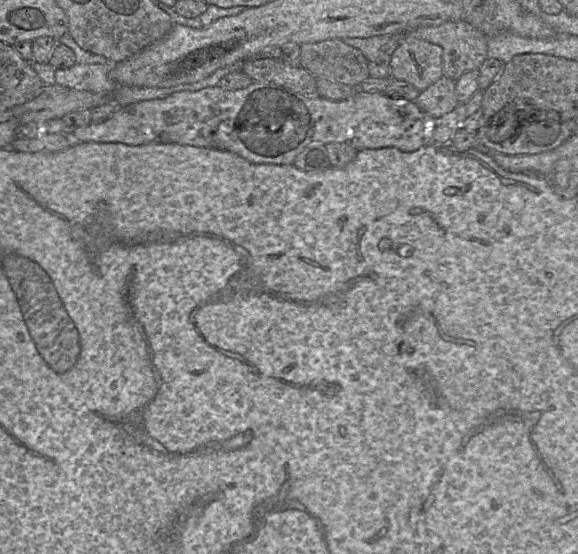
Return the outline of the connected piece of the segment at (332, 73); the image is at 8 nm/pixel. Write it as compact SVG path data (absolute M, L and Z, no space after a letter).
M342 39L304 43L300 47L299 66L315 77L357 88L370 77L364 55Z

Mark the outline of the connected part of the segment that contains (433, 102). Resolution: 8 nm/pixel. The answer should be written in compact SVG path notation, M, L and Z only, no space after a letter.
M441 77L434 84L421 91L414 103L432 119L449 113L459 104L455 82L450 78Z

